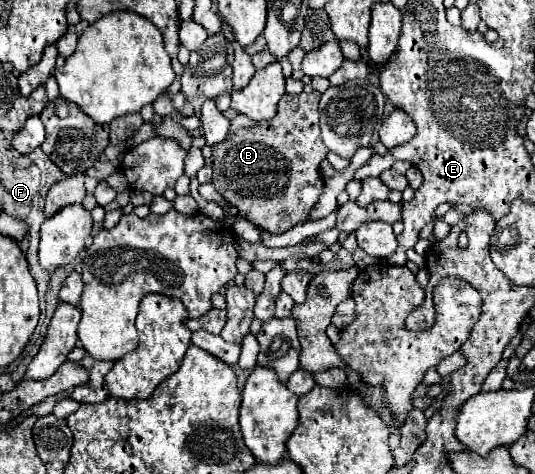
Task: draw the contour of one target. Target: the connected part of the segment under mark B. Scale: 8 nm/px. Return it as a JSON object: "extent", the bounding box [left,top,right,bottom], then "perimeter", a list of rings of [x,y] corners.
{"extent":[212,91,328,234],"perimeter":[[[317,91],[312,94],[284,94],[278,106],[278,114],[272,120],[266,122],[256,122],[248,116],[238,114],[230,122],[230,132],[228,138],[216,146],[212,146],[212,184],[220,196],[224,196],[232,206],[238,208],[240,216],[250,220],[252,224],[272,232],[272,234],[284,234],[292,226],[306,222],[310,216],[310,210],[318,202],[318,196],[322,194],[324,180],[320,174],[320,162],[326,158],[328,148],[324,146],[320,138],[320,112],[318,112],[318,102],[320,95]]]}

